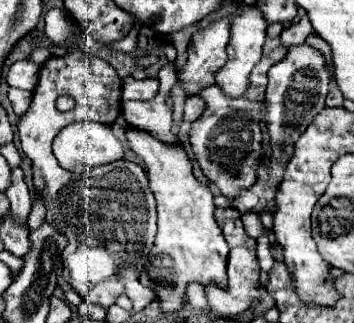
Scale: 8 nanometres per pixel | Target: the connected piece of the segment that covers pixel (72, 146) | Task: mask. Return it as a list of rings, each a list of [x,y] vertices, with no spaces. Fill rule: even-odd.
[[[74,122],[68,124],[56,138],[54,138],[54,156],[58,158],[60,166],[72,170],[72,172],[82,172],[100,164],[110,164],[114,160],[122,158],[122,144],[114,136],[112,128],[108,124],[100,122]]]

